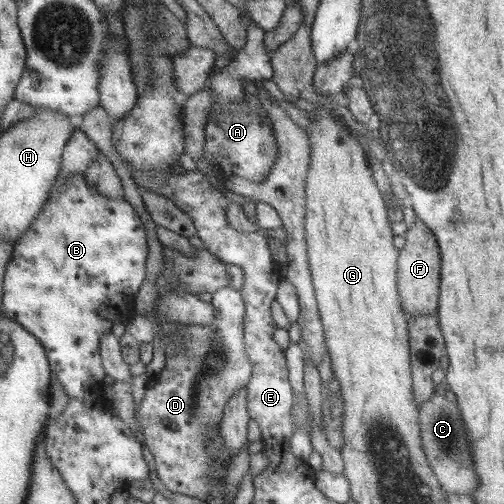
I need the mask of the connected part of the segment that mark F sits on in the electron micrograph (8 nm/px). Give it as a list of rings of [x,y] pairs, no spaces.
[[[416,218],[413,227],[404,234],[406,239],[399,251],[397,285],[400,304],[408,317],[435,314],[438,310],[441,283],[441,251],[432,231]]]

